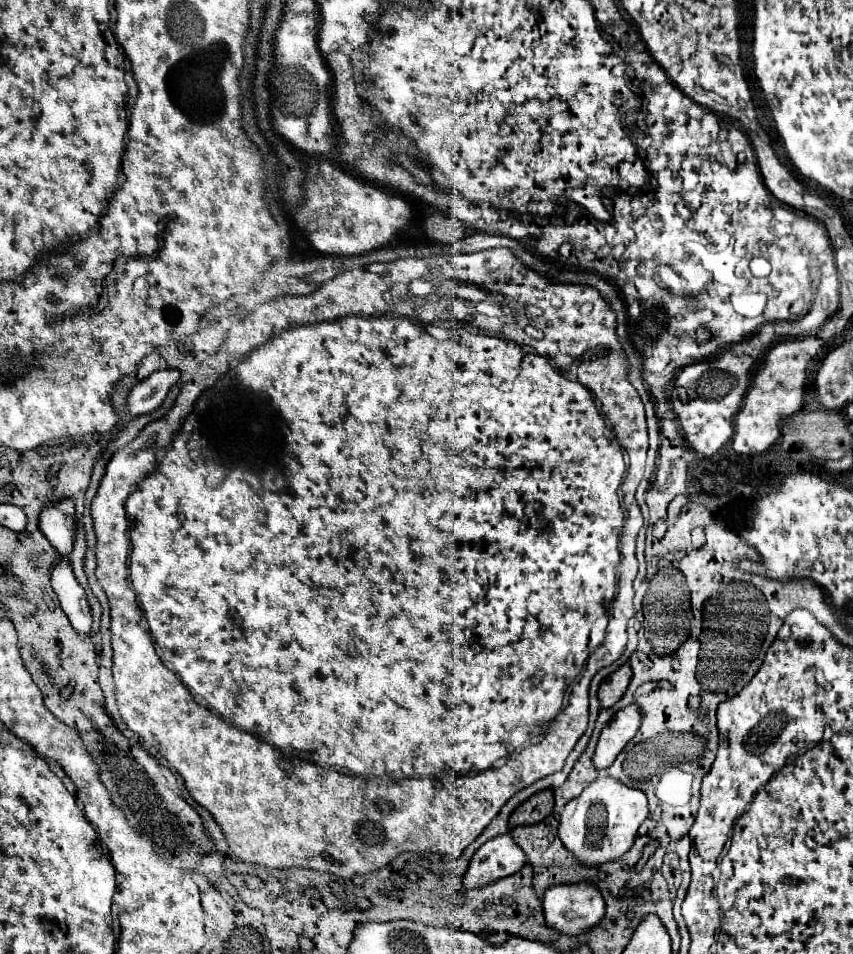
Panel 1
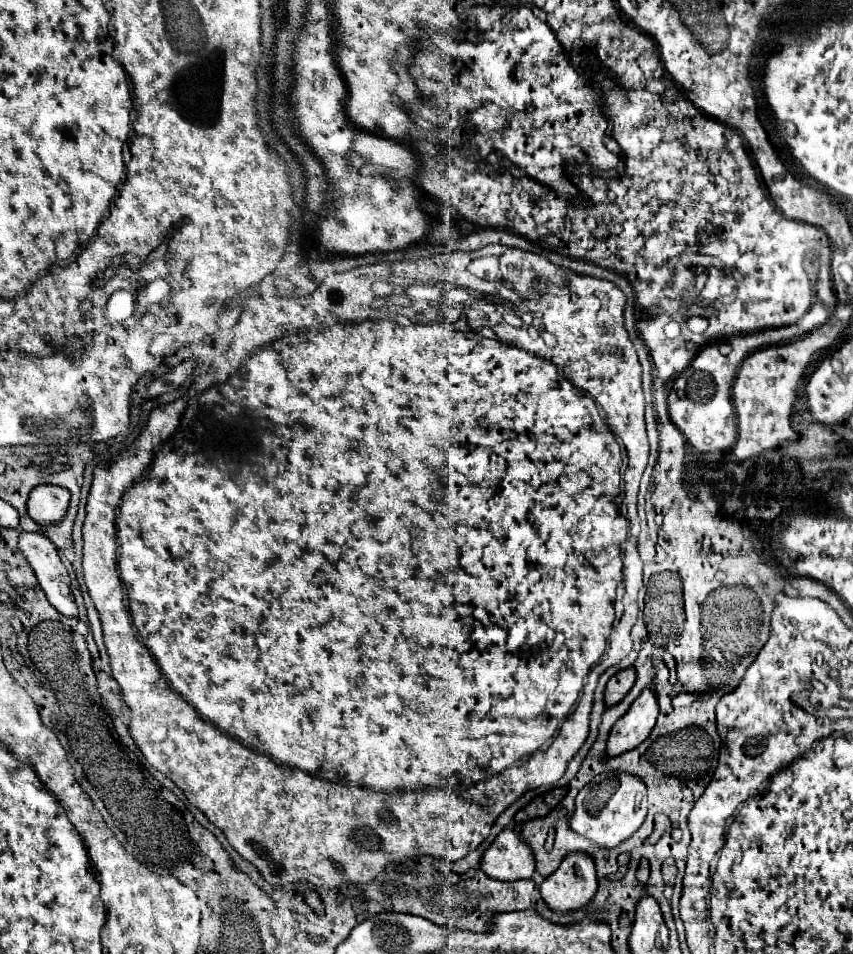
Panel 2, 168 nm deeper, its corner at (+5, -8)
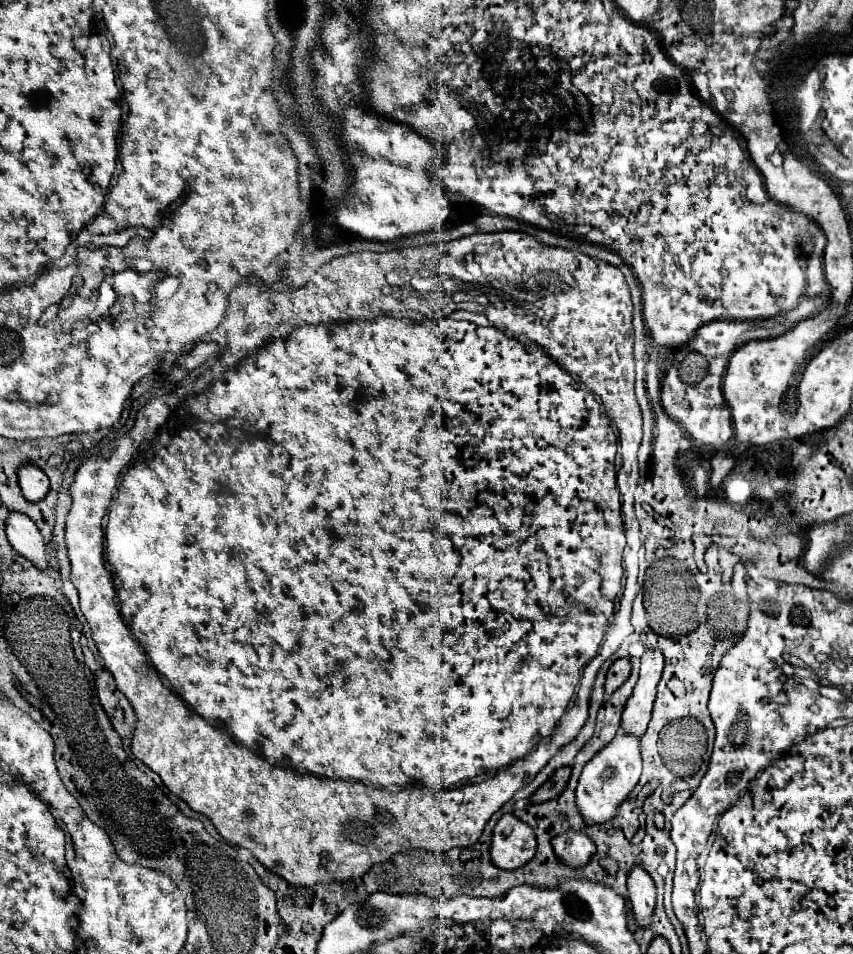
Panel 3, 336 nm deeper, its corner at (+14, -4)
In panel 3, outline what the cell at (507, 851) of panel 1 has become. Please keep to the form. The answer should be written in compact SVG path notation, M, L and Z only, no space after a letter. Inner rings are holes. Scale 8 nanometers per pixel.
M511 812L503 814L495 826L491 842L491 860L503 870L515 870L535 856L537 838L527 822L521 822Z

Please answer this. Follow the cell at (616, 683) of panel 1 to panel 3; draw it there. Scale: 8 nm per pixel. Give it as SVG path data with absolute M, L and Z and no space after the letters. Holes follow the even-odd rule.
M619 658L611 664L607 672L607 682L605 682L605 694L613 694L631 674L631 662L629 658Z

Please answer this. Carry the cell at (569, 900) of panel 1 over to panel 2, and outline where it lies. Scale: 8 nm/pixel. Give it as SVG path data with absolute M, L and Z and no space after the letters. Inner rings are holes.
M568 854L560 868L540 884L542 900L558 914L586 906L596 894L596 868L586 854Z

